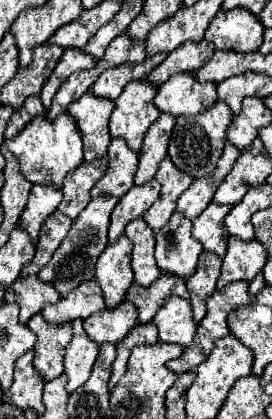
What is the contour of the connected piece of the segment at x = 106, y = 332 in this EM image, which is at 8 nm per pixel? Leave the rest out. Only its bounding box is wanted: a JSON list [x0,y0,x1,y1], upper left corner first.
[84,301,136,343]

